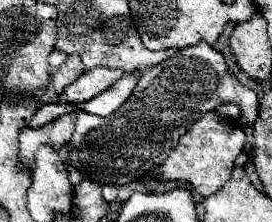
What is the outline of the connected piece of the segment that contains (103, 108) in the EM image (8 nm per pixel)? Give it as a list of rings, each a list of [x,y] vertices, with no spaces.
[[[140,72],[126,74],[110,90],[98,94],[96,98],[92,98],[88,102],[82,102],[78,108],[88,112],[88,114],[96,114],[96,116],[110,116],[110,114],[114,114],[128,100],[128,96],[132,94],[138,76],[140,76]]]

